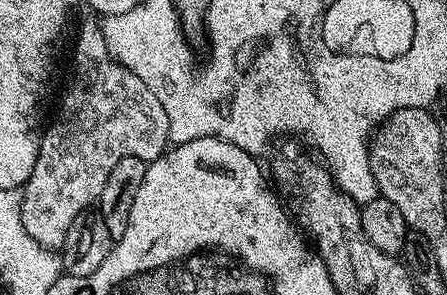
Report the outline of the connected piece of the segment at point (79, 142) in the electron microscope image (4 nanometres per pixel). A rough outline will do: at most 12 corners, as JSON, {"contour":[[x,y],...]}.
{"contour":[[85,22],[21,191],[60,250],[119,160],[168,145],[155,93]]}

